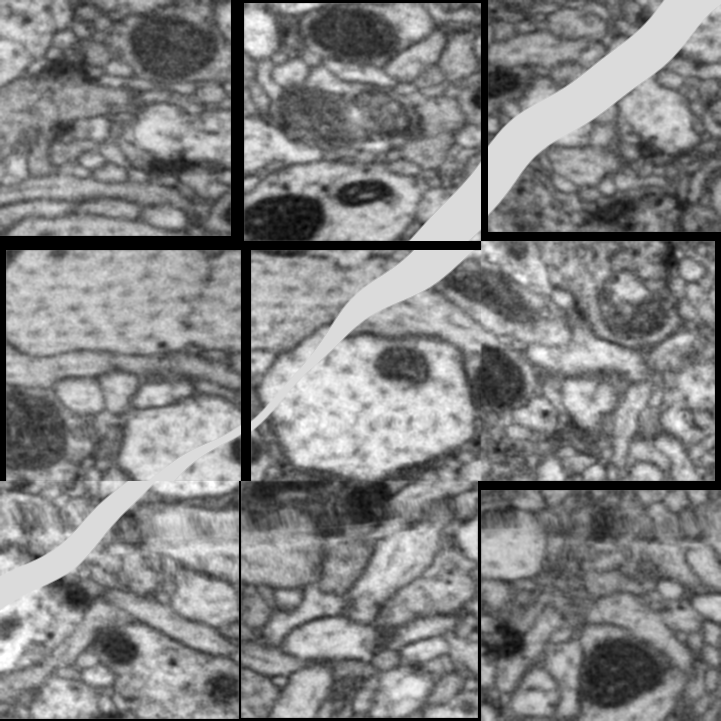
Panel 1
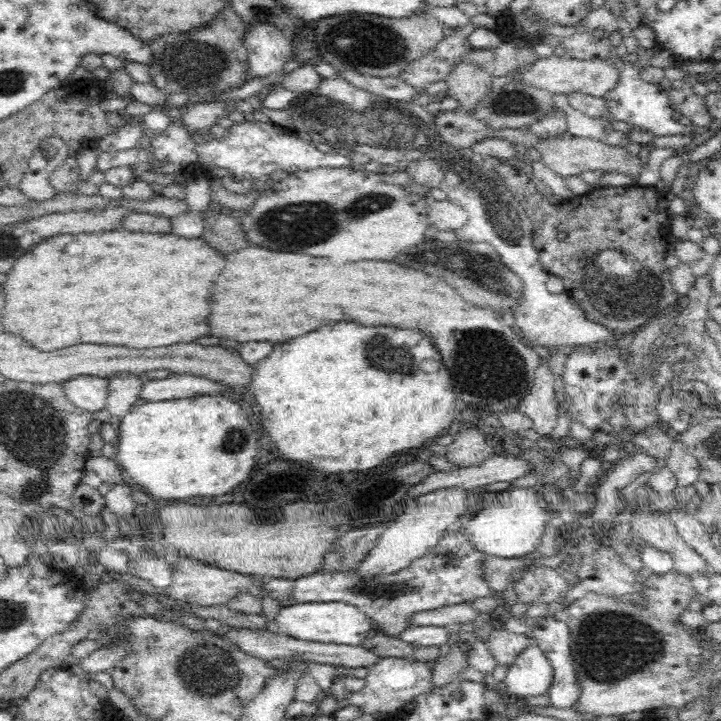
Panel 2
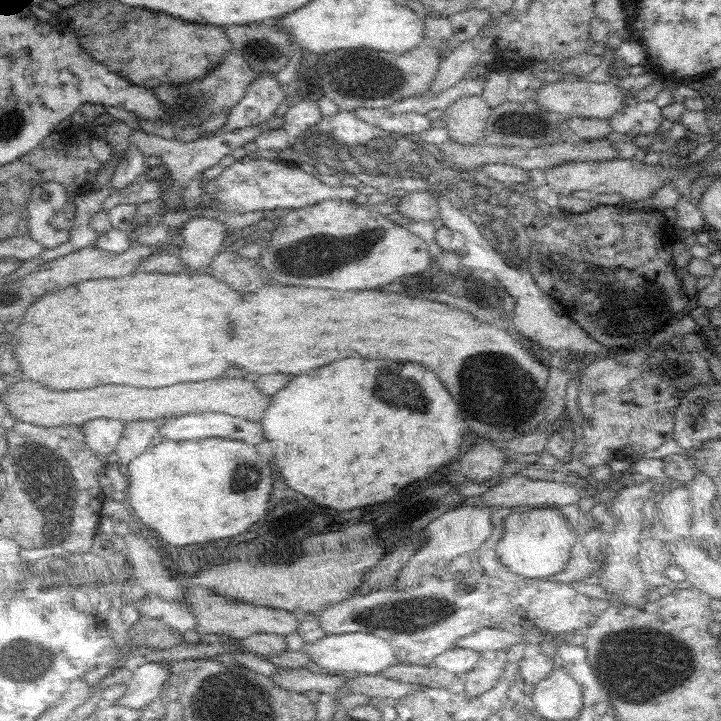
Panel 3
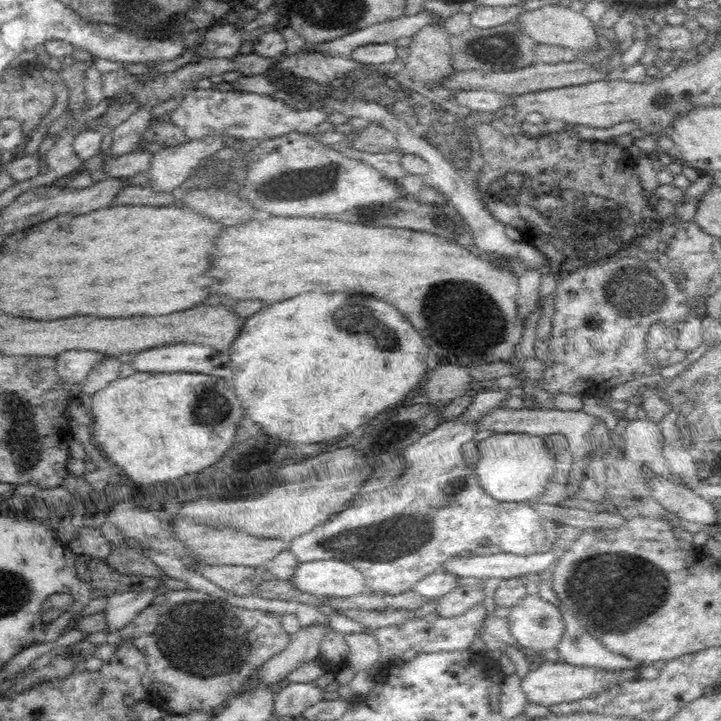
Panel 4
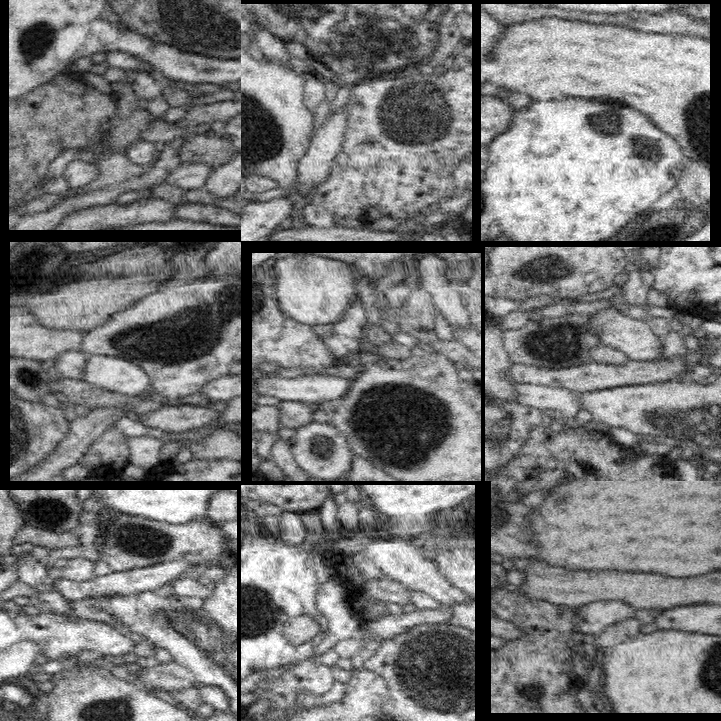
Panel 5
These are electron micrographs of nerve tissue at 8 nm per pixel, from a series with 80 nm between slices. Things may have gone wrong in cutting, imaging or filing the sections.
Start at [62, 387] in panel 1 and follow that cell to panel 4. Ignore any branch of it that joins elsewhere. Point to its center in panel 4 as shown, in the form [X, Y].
[73, 367]

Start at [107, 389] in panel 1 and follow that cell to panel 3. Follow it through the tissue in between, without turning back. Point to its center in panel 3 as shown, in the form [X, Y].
[137, 436]

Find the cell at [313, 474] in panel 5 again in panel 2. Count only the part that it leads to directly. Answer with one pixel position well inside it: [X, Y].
[530, 674]

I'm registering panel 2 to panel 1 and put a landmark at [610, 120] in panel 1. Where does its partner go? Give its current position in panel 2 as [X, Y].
[590, 113]

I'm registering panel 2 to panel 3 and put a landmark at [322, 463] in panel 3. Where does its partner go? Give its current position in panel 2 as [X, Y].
[311, 430]

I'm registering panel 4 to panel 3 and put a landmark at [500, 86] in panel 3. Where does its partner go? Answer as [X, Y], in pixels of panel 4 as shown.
[458, 13]

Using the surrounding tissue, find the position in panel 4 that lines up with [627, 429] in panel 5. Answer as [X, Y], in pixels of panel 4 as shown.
[582, 126]

